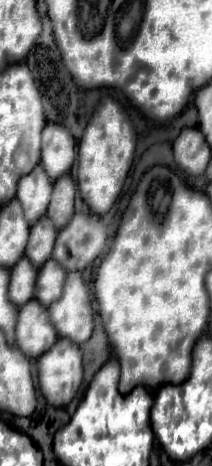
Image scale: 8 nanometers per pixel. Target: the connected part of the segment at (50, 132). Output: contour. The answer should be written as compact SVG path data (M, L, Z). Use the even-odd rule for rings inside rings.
M46 124L42 132L42 166L50 180L58 180L70 172L76 158L76 142L68 128L60 124Z

